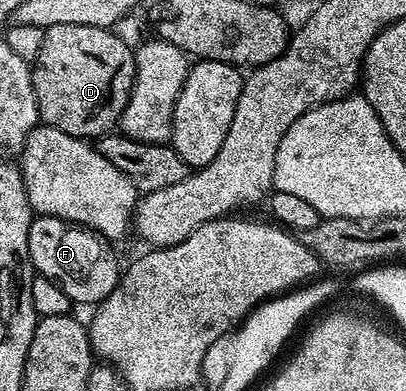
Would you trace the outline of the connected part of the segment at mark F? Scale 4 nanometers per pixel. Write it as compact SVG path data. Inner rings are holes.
M38 215L28 233L28 253L35 272L56 281L75 304L97 305L116 289L120 266L110 247L101 235L51 215Z

